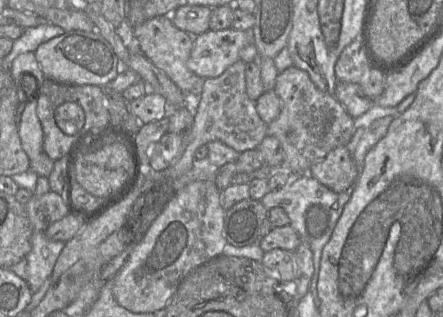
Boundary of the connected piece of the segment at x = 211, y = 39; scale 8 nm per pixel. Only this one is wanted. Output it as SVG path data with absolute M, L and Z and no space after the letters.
M208 30L194 37L187 66L202 79L216 78L238 61L240 51L251 43L252 30Z

